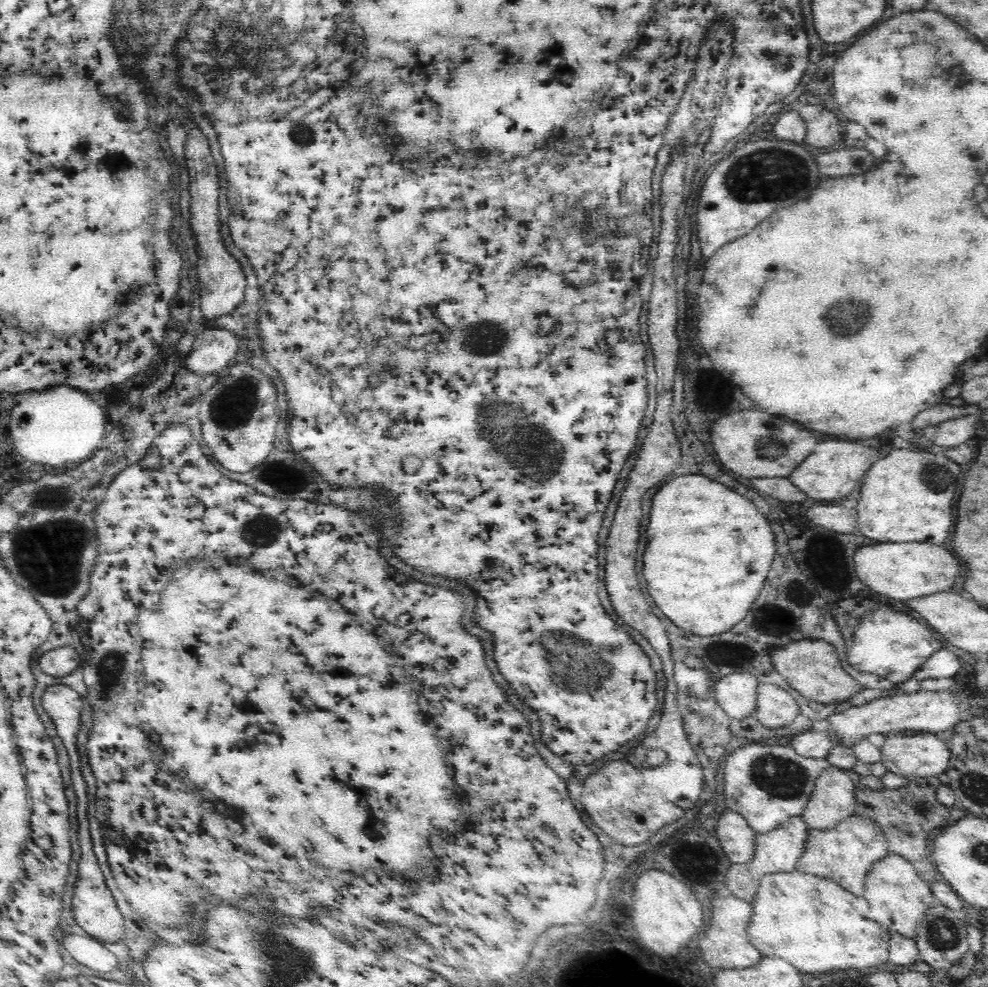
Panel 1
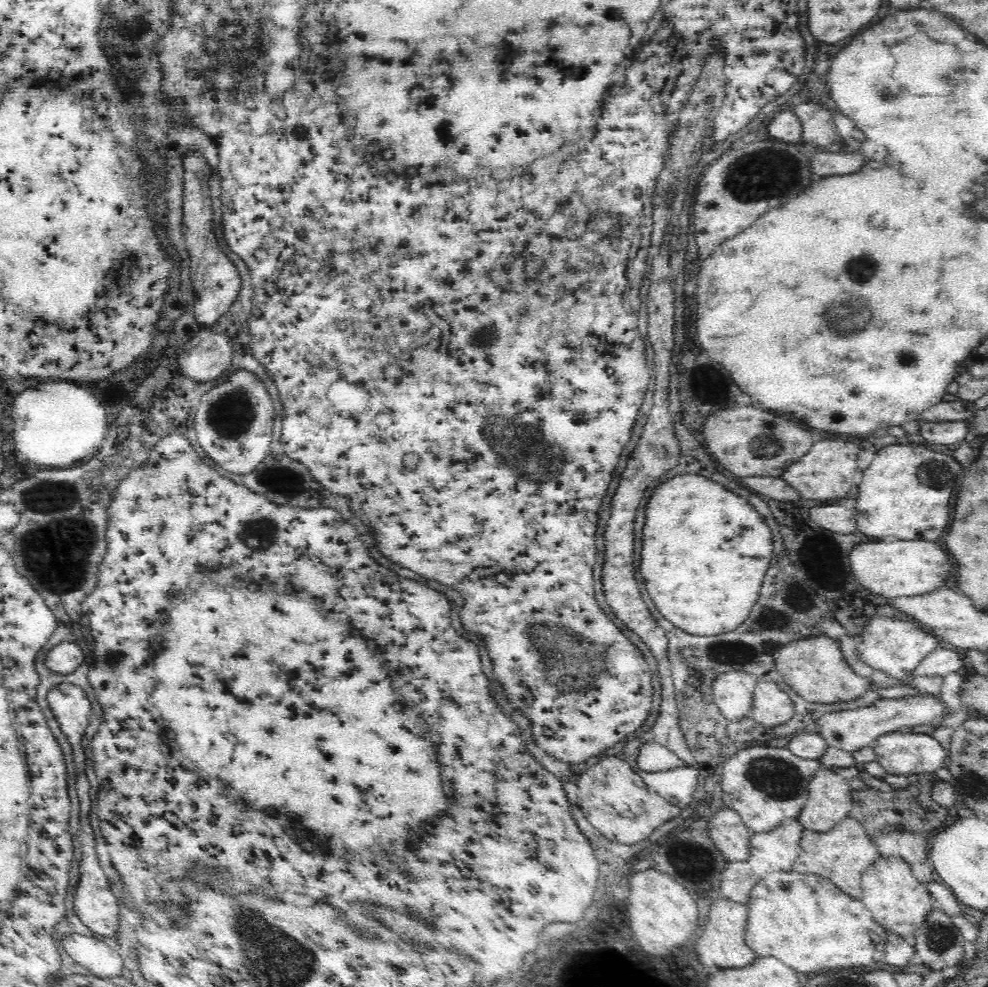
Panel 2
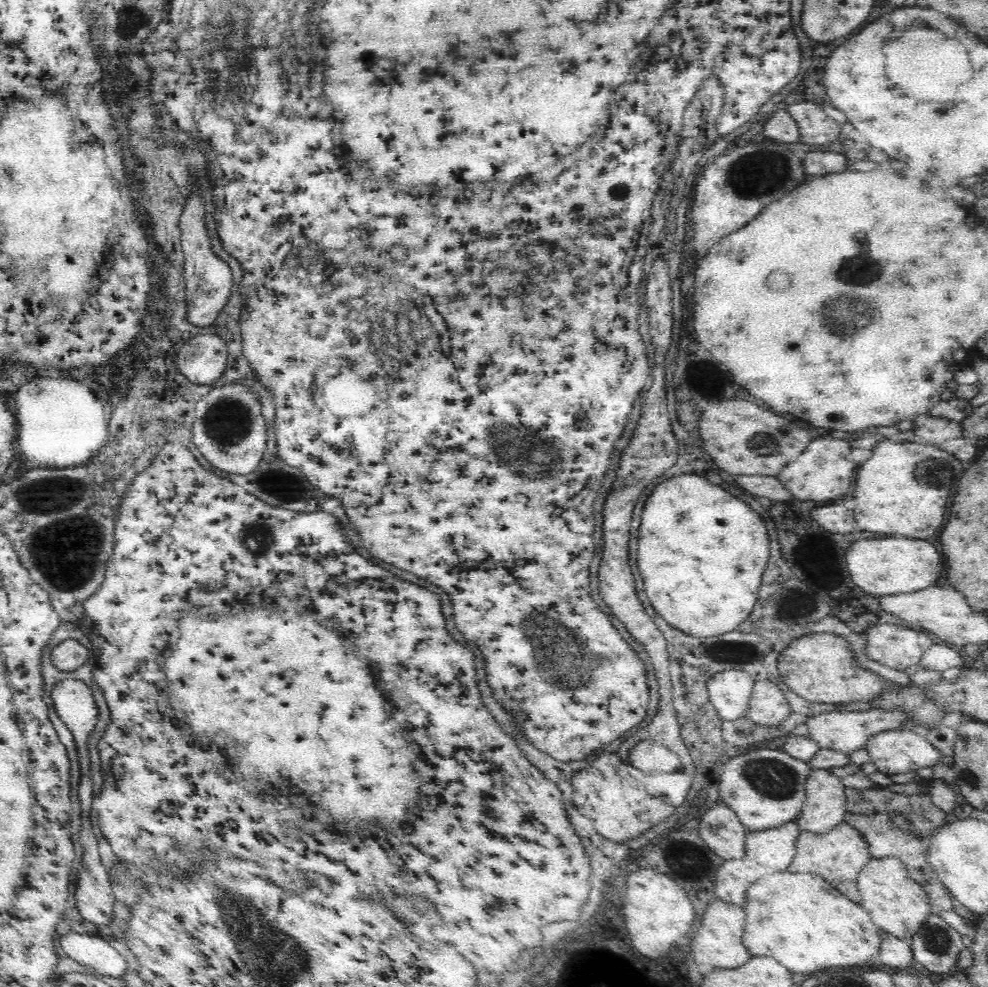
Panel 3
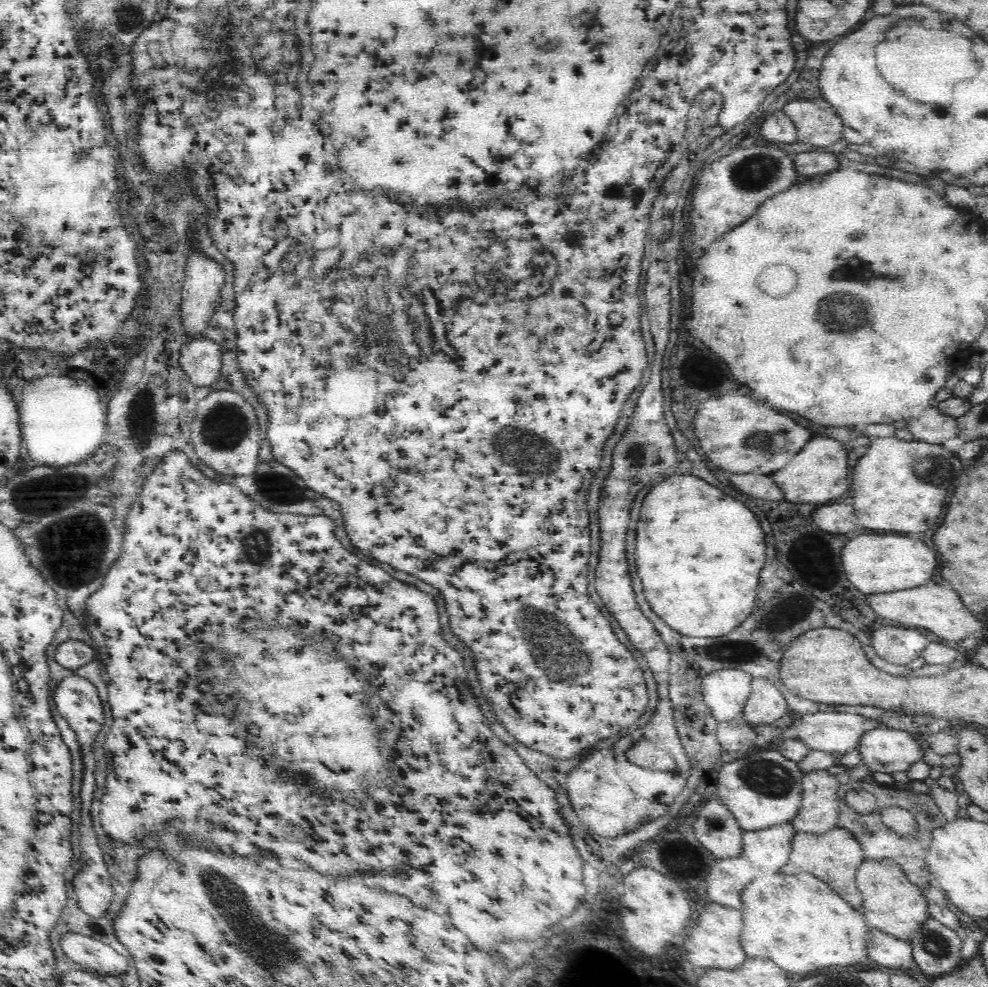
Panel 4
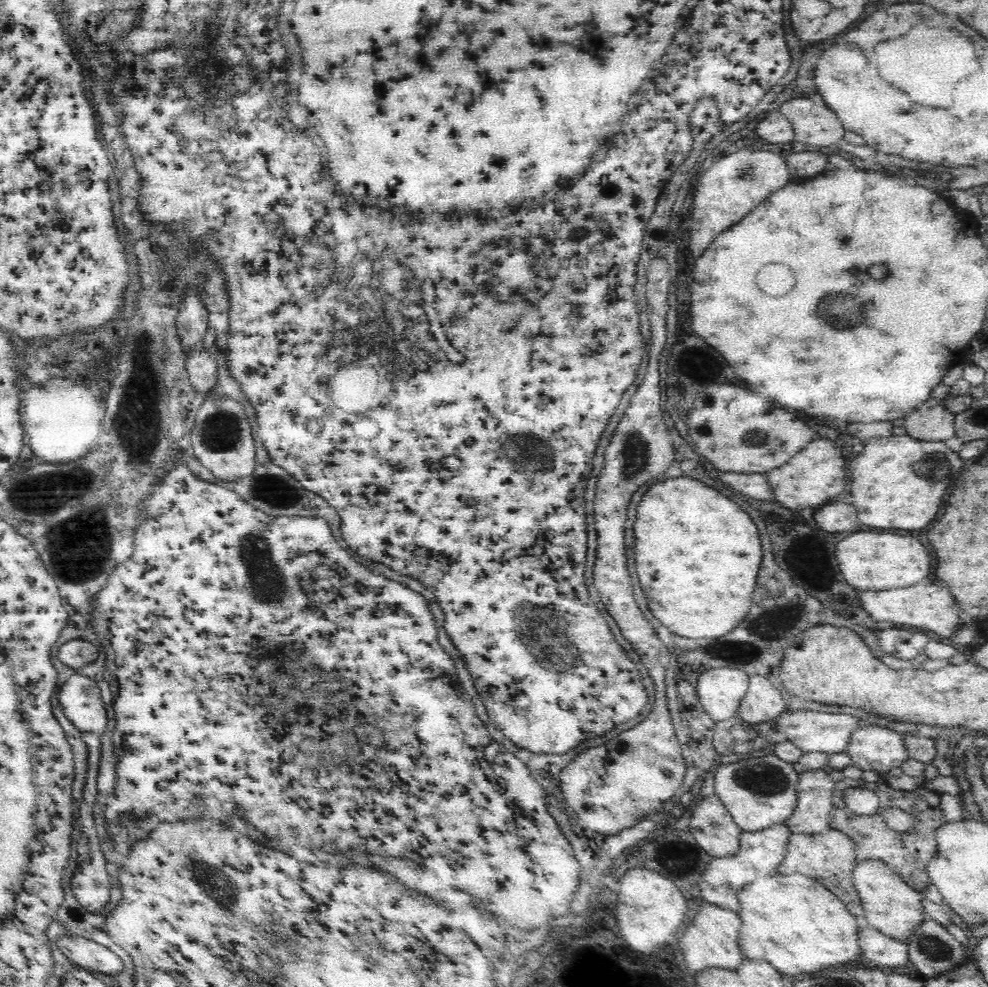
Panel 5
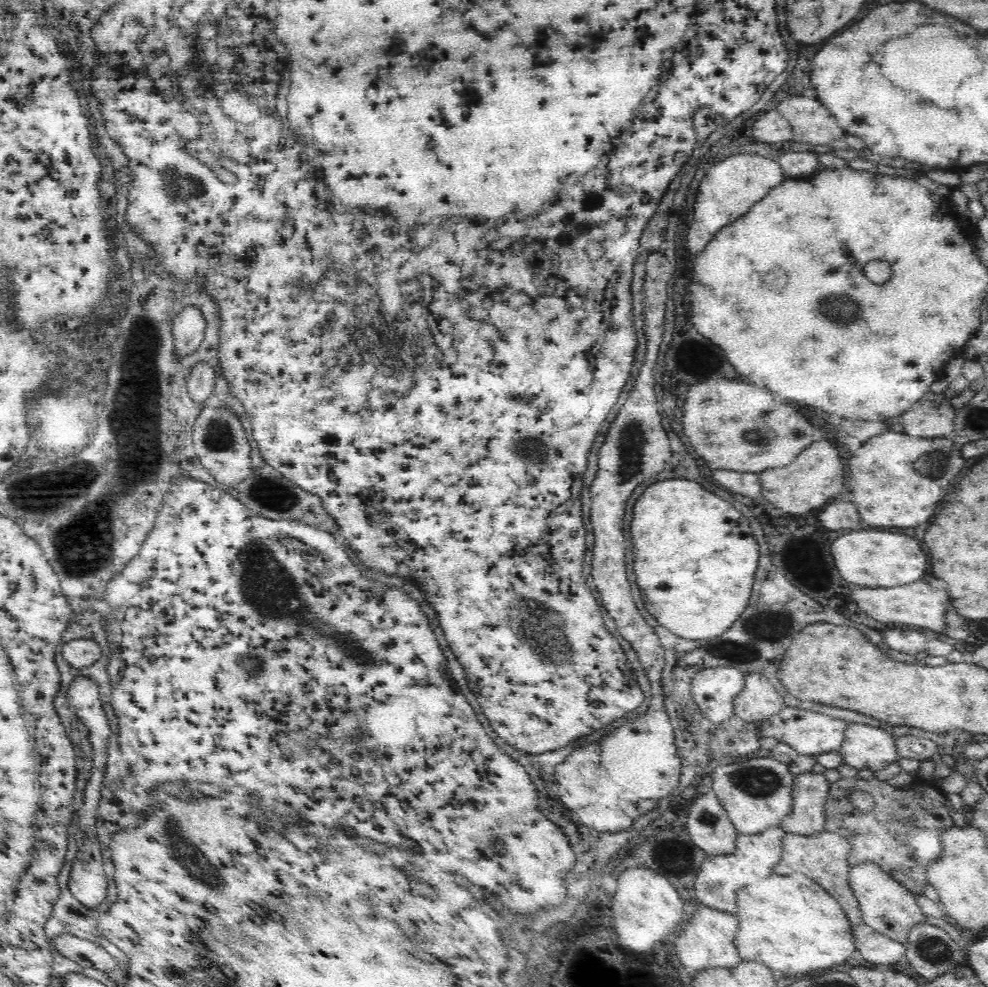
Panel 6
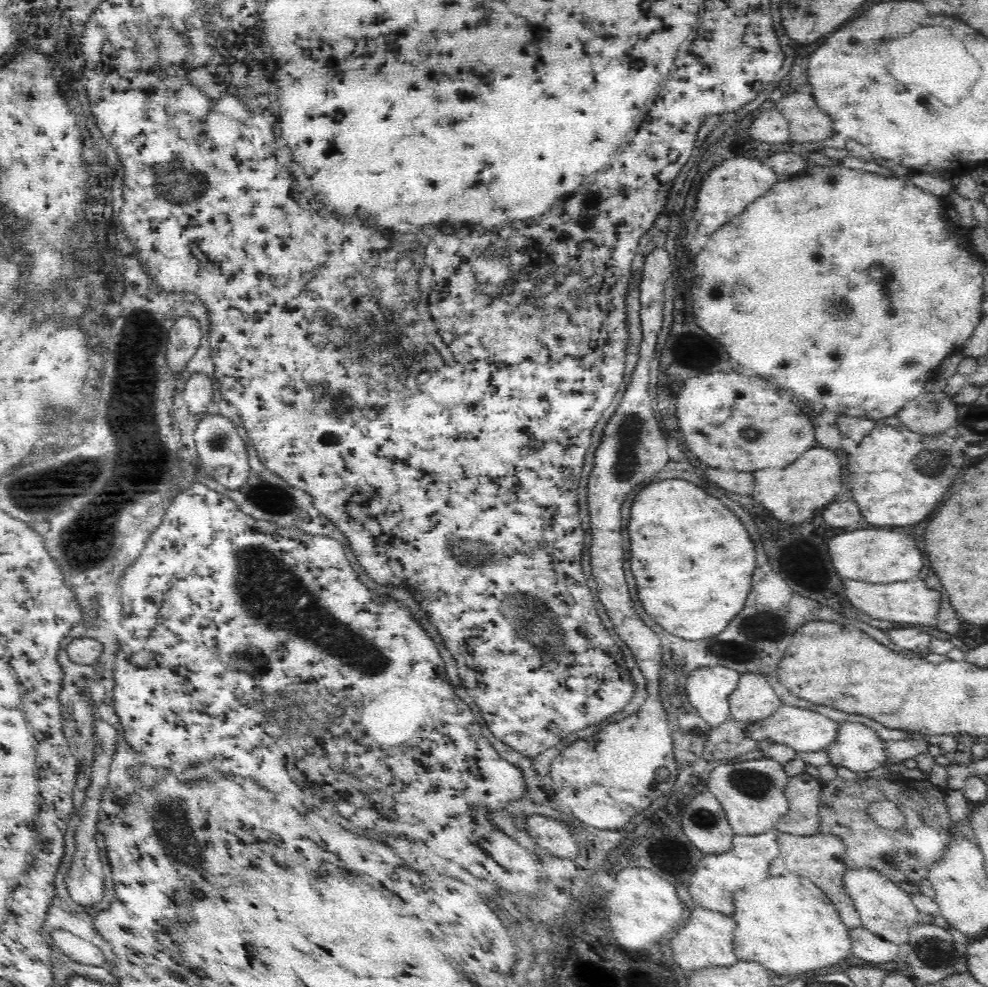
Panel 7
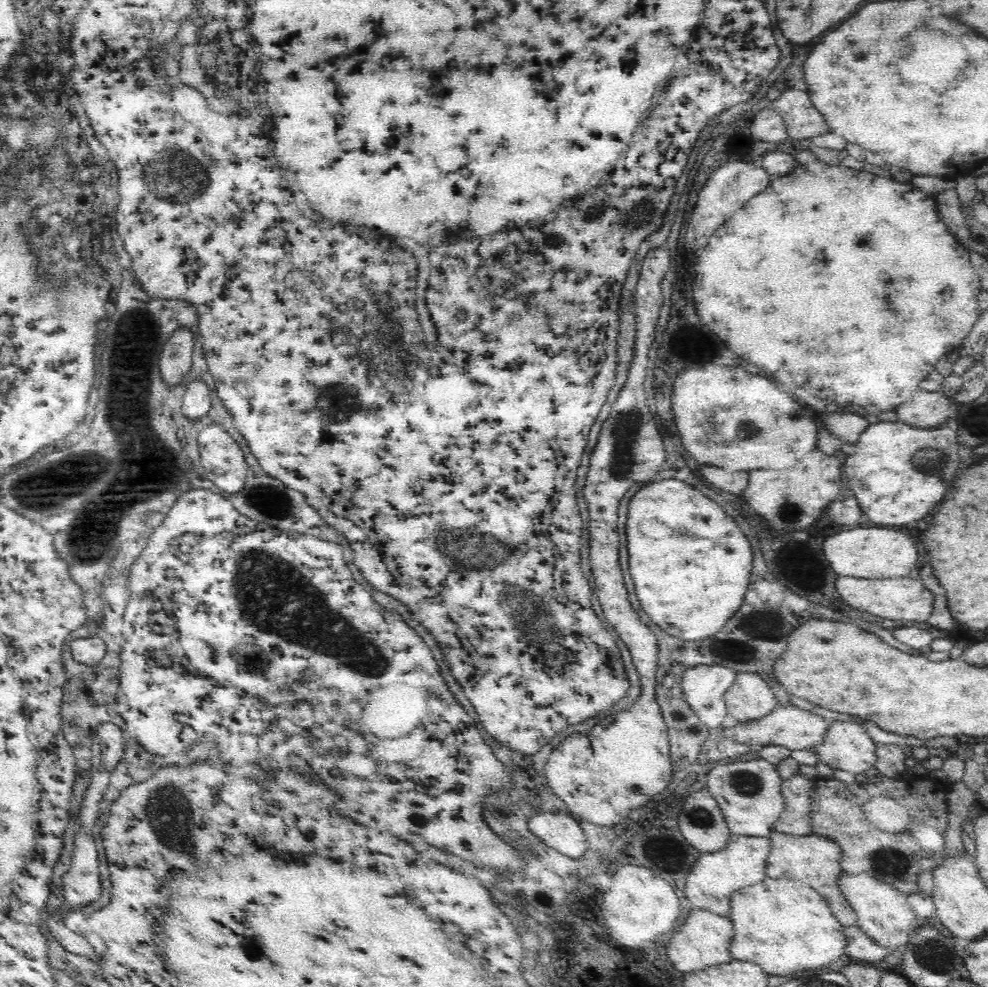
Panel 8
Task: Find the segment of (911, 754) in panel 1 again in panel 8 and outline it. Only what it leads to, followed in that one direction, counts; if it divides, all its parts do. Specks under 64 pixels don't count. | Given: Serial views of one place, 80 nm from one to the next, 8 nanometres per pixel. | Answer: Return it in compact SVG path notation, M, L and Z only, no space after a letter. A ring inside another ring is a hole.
M848 719L844 722L836 721L827 726L825 733L821 736L822 742L818 742L810 749L815 754L817 762L826 764L834 770L846 770L855 775L862 774L875 766L876 745L870 741L868 735L858 723L850 722Z

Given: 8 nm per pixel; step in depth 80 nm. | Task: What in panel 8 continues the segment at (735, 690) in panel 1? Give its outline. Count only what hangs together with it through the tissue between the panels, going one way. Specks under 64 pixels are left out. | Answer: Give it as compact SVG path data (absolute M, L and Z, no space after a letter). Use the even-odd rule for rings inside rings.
M694 666L682 676L683 698L710 730L721 727L727 715L723 694L736 675L726 666Z

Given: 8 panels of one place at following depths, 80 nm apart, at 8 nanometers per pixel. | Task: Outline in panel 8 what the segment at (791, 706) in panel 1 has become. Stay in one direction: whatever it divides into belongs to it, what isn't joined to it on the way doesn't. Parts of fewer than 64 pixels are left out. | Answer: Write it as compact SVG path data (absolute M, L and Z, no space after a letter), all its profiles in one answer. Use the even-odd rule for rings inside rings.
M737 673L734 682L724 692L723 701L727 714L742 722L762 718L778 705L768 684L752 673Z

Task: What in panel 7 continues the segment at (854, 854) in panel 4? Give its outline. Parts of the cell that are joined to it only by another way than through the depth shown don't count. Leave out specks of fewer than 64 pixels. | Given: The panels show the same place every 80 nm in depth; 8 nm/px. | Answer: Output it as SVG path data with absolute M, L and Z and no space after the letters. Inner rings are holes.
M818 833L810 836L796 836L795 834L777 834L778 856L772 860L768 874L772 876L798 875L807 878L822 892L828 896L828 900L834 904L836 912L840 914L840 920L850 929L862 927L861 918L854 903L844 890L842 875L847 869L845 865L845 846L843 842L832 834Z

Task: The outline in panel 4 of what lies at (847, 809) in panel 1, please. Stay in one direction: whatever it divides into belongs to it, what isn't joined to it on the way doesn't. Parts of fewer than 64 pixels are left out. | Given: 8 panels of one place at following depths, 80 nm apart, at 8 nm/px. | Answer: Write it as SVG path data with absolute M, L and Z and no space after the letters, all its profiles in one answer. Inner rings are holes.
M826 769L803 773L802 800L798 812L789 820L796 833L822 834L837 824L837 788L839 783Z

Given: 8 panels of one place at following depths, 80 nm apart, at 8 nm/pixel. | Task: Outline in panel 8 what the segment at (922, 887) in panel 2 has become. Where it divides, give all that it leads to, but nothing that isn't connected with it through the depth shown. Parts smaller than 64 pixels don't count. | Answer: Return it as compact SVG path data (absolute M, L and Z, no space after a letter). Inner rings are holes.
M846 874L838 875L838 886L855 914L855 924L868 938L878 944L880 948L891 952L898 946L907 945L911 934L918 926L916 915L907 901L907 895L902 894L889 884L882 884L869 874Z

